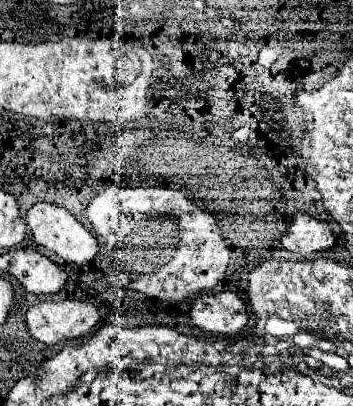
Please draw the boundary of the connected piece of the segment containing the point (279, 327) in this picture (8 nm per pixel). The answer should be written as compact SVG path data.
M274 317L270 325L266 325L266 335L292 335L296 325L292 321L282 321L282 317Z

